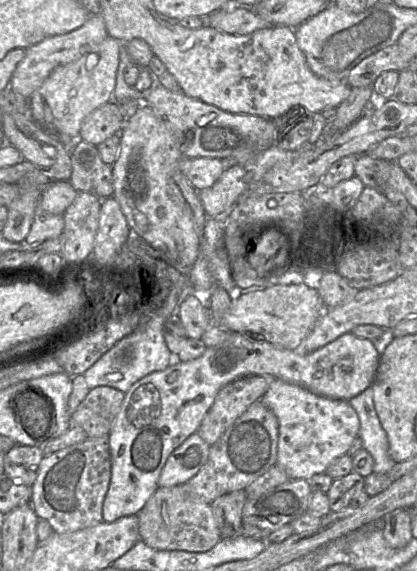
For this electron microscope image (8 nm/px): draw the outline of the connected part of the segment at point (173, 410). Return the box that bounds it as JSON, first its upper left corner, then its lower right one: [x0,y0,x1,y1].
[102,331,380,523]

